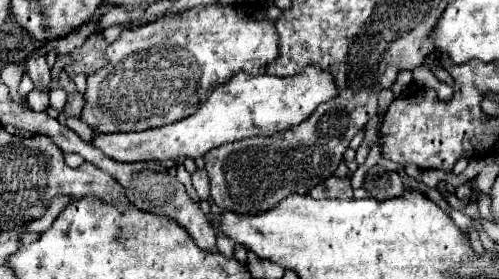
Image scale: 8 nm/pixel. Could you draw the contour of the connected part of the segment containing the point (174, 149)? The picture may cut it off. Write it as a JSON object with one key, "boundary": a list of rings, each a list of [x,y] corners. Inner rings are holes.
{"boundary":[[[306,66],[294,76],[280,78],[280,76],[270,76],[270,74],[260,74],[260,76],[250,76],[246,72],[236,74],[230,78],[226,84],[218,86],[208,100],[202,102],[200,110],[184,120],[178,120],[170,126],[160,126],[152,130],[142,130],[142,132],[116,132],[116,134],[94,134],[92,144],[100,148],[104,154],[108,154],[112,160],[118,162],[140,162],[140,160],[176,160],[178,156],[186,158],[200,158],[208,150],[218,148],[228,142],[244,140],[244,138],[254,138],[254,136],[272,136],[274,132],[282,132],[288,128],[294,128],[296,124],[304,122],[322,102],[328,102],[336,98],[338,88],[332,78],[332,74],[324,68],[318,66]]]}

